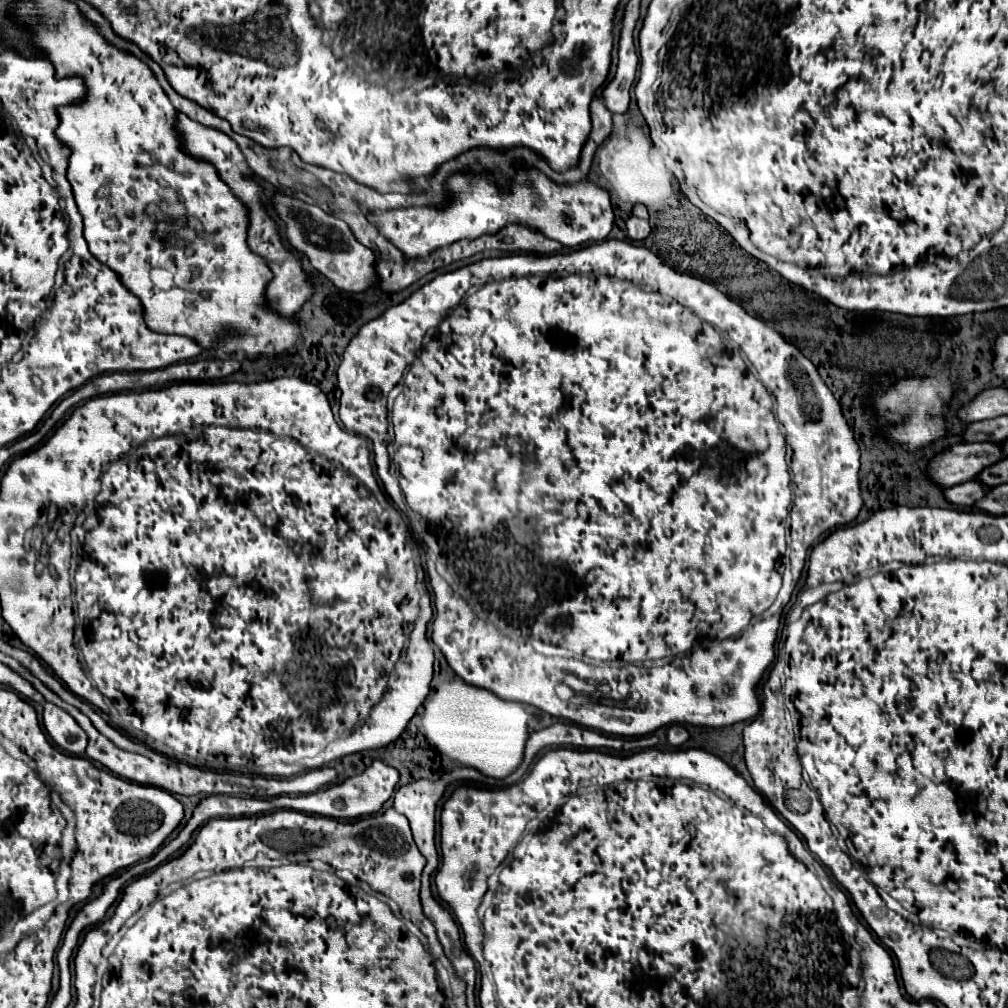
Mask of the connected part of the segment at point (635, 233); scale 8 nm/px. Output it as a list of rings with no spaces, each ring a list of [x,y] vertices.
[[[634,215],[626,221],[626,229],[628,229],[628,237],[634,239],[634,241],[642,241],[642,239],[646,239],[648,233],[650,233],[648,221],[638,219],[638,217],[634,217]]]

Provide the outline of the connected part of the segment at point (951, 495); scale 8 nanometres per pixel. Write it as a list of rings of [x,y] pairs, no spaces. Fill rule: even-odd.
[[[968,481],[968,483],[948,487],[944,491],[944,499],[952,505],[974,505],[974,501],[982,499],[986,495],[986,491],[988,491],[988,487],[984,487],[982,483]]]

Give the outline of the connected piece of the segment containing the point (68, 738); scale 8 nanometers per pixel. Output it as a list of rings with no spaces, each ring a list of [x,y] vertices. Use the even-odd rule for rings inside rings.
[[[42,703],[44,711],[42,711],[42,721],[44,727],[48,731],[48,735],[52,737],[52,741],[72,753],[72,755],[84,755],[86,749],[86,733],[80,729],[80,725],[60,707],[52,705],[52,703]]]

